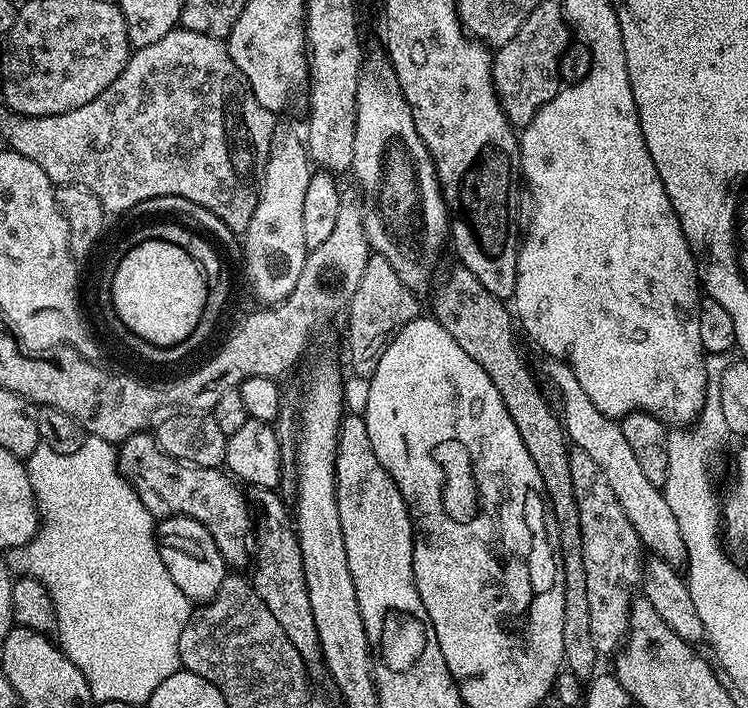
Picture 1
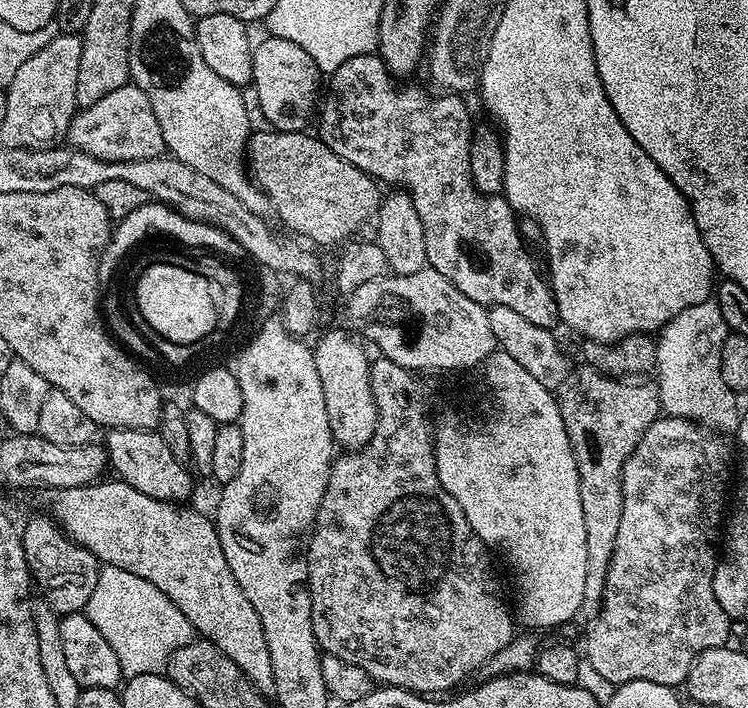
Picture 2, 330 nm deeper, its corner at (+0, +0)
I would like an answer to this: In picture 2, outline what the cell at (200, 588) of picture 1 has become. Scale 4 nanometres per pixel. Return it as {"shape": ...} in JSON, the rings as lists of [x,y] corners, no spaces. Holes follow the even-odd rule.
{"shape":[[[110,428],[105,436],[108,437],[103,437],[102,443],[108,451],[108,462],[111,471],[119,479],[134,486],[134,490],[142,490],[142,494],[150,494],[150,498],[169,502],[187,501],[184,499],[192,492],[193,473],[182,461],[174,458],[174,453],[170,451],[170,446],[166,446],[159,431],[147,428]]]}

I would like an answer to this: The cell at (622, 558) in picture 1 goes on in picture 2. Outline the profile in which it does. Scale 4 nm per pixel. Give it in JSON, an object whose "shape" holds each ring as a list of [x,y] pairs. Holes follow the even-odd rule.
{"shape":[[[664,416],[655,420],[646,430],[642,442],[626,458],[622,470],[622,522],[618,525],[618,542],[614,542],[614,558],[610,558],[610,570],[606,574],[606,586],[600,614],[594,621],[594,626],[584,640],[583,655],[600,671],[611,684],[617,686],[626,682],[658,682],[667,688],[675,689],[676,684],[683,685],[688,679],[692,664],[706,650],[723,648],[729,643],[728,624],[730,618],[722,606],[718,606],[718,598],[714,598],[714,574],[718,563],[718,541],[720,536],[720,519],[724,516],[724,491],[728,488],[728,463],[732,456],[724,445],[725,437],[705,430],[701,425],[693,424],[691,420],[680,420],[676,416]]]}

